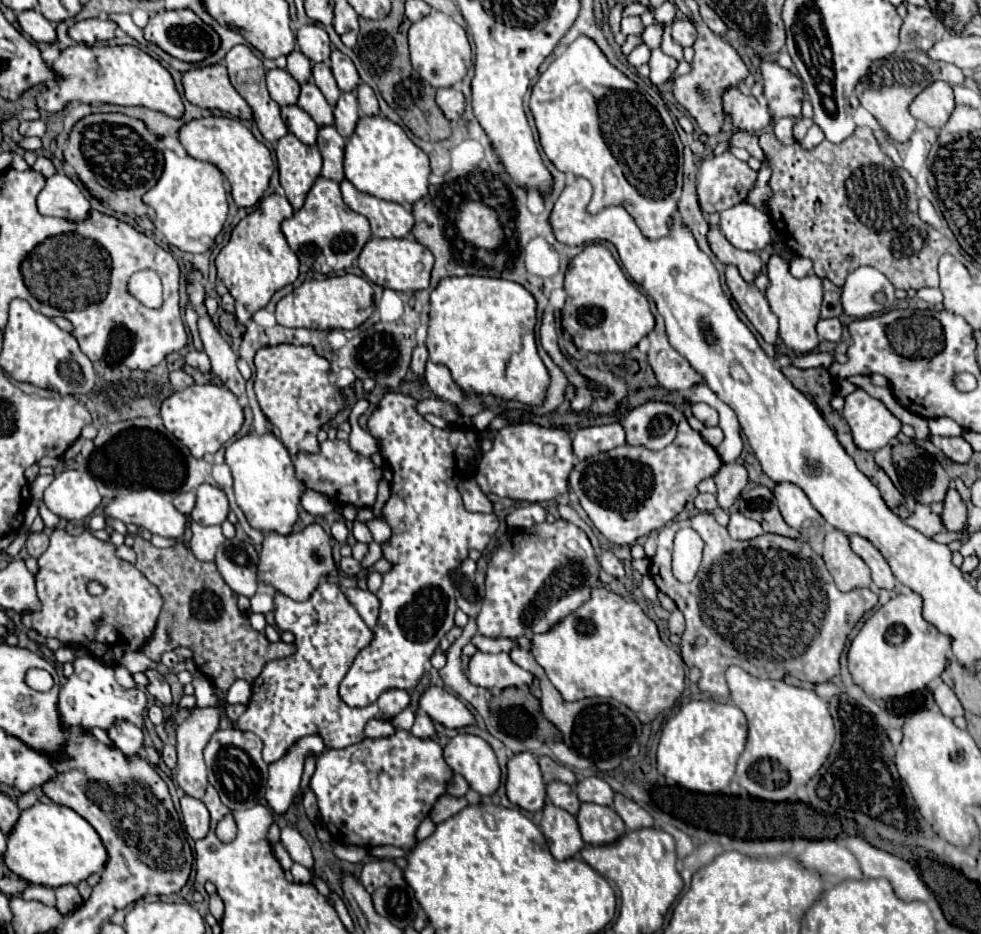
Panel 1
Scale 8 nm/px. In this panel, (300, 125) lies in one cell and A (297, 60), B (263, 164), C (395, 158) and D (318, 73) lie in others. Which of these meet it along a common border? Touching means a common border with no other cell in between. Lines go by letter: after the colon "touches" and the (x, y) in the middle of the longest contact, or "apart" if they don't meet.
A: apart
B: apart
C: apart
D: apart

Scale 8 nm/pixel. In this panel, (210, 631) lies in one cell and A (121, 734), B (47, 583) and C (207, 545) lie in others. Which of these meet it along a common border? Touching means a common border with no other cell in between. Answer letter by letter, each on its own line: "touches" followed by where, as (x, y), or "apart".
A: apart
B: touches (153, 583)
C: touches (196, 557)

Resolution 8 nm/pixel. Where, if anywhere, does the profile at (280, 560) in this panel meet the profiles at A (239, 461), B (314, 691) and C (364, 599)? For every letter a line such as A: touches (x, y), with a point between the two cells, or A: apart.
A: touches (280, 533)
B: touches (299, 600)
C: apart

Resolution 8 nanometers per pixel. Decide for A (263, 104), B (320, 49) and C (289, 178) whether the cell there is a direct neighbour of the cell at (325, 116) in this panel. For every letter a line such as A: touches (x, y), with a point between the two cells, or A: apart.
A: apart
B: apart
C: apart

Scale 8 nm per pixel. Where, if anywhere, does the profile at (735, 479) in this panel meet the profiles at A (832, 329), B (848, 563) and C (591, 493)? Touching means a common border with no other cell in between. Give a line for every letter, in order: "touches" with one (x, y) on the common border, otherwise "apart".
A: apart
B: apart
C: touches (718, 470)

